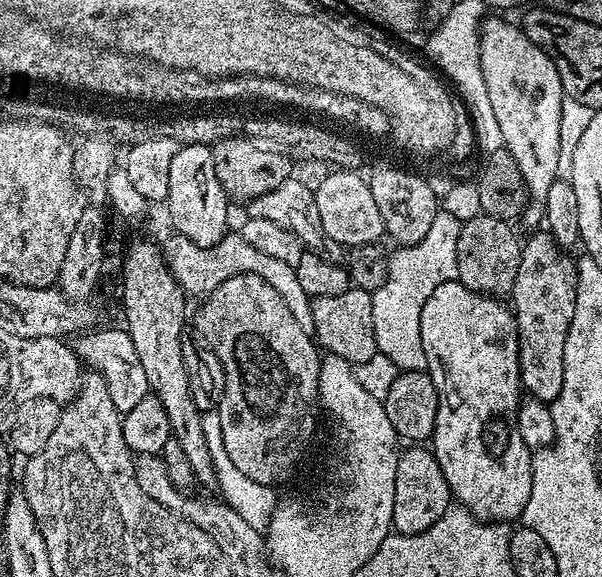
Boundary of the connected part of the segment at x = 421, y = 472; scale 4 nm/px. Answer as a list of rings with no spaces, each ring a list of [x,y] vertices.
[[[424,446],[405,447],[398,458],[398,478],[394,478],[393,529],[402,536],[425,532],[430,526],[434,526],[434,522],[438,522],[438,518],[442,518],[453,500],[436,455]]]

